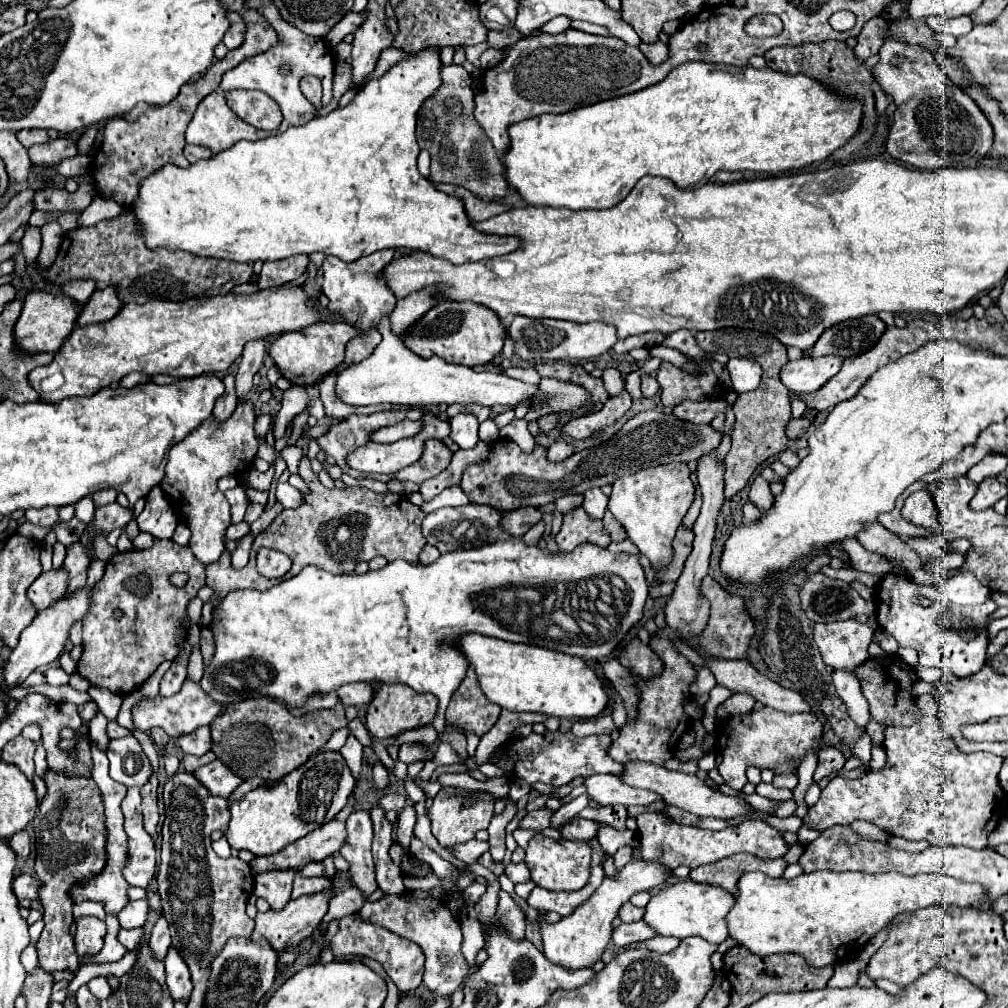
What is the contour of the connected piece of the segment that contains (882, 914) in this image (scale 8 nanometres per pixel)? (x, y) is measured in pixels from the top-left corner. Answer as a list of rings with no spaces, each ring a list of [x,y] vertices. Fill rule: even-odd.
[[[746,872],[738,880],[738,896],[736,904],[728,914],[728,930],[730,936],[738,940],[738,944],[752,950],[758,956],[770,954],[800,954],[804,960],[814,966],[822,968],[834,964],[836,954],[844,946],[854,946],[854,950],[862,948],[874,934],[878,934],[884,926],[892,922],[902,912],[914,912],[920,908],[928,908],[940,904],[944,908],[976,908],[980,912],[992,910],[992,900],[986,896],[986,888],[980,884],[960,882],[956,878],[944,874],[916,874],[916,876],[902,876],[896,872],[884,874],[862,874],[862,872],[810,872],[798,878],[768,878],[762,872]]]

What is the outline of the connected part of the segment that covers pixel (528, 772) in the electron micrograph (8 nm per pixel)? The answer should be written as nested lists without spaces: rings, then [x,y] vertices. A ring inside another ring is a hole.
[[[546,732],[546,736],[530,734],[528,738],[512,740],[512,744],[504,752],[504,760],[500,760],[498,764],[510,774],[516,774],[516,770],[518,770],[516,776],[522,776],[524,780],[544,782],[544,784],[554,782],[554,786],[564,786],[564,784],[570,784],[576,778],[588,778],[588,776],[594,776],[594,774],[622,776],[624,766],[614,762],[608,756],[610,744],[612,744],[610,736],[576,738],[572,732]],[[548,736],[550,736],[550,742],[548,742]],[[520,768],[524,768],[524,770],[520,770]]]

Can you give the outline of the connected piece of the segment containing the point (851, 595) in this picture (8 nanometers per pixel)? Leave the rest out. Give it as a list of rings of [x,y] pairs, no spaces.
[[[810,574],[800,586],[800,604],[812,622],[848,620],[856,614],[876,616],[876,604],[864,600],[850,584],[830,580],[824,574]]]

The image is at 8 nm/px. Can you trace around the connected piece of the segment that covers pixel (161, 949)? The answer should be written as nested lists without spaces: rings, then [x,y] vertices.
[[[164,916],[158,918],[158,922],[152,928],[152,952],[156,954],[156,958],[164,960],[168,948],[170,948],[170,930],[168,930],[168,920]]]

